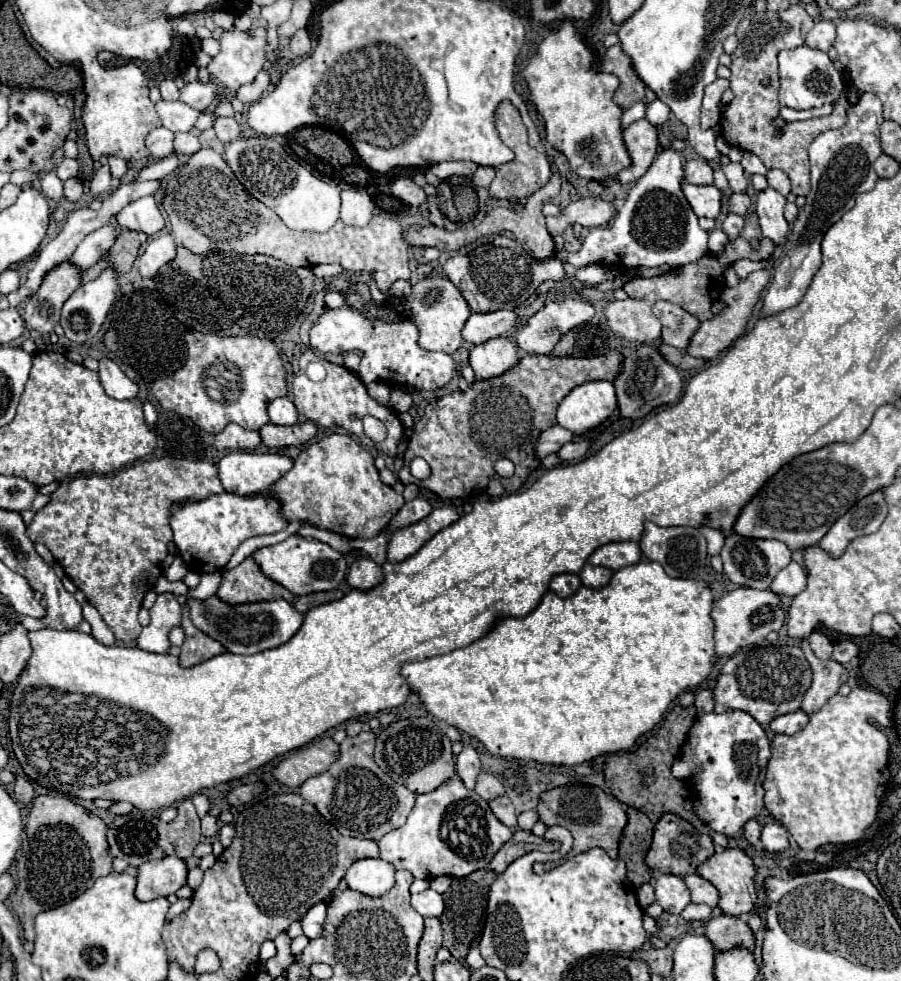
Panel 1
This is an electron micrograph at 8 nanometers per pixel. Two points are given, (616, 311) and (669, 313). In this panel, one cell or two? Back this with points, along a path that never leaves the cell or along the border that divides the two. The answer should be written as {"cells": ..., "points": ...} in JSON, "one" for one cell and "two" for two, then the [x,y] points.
{"cells":"two","points":[[652,305],[652,309],[655,313],[655,316],[659,318],[662,324],[662,334],[659,339],[659,342]]}

